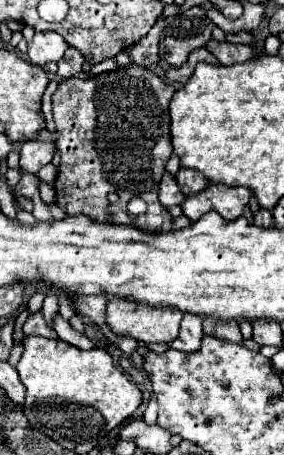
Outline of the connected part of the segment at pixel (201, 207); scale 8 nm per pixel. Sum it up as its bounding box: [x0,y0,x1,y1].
[181,185,251,223]

